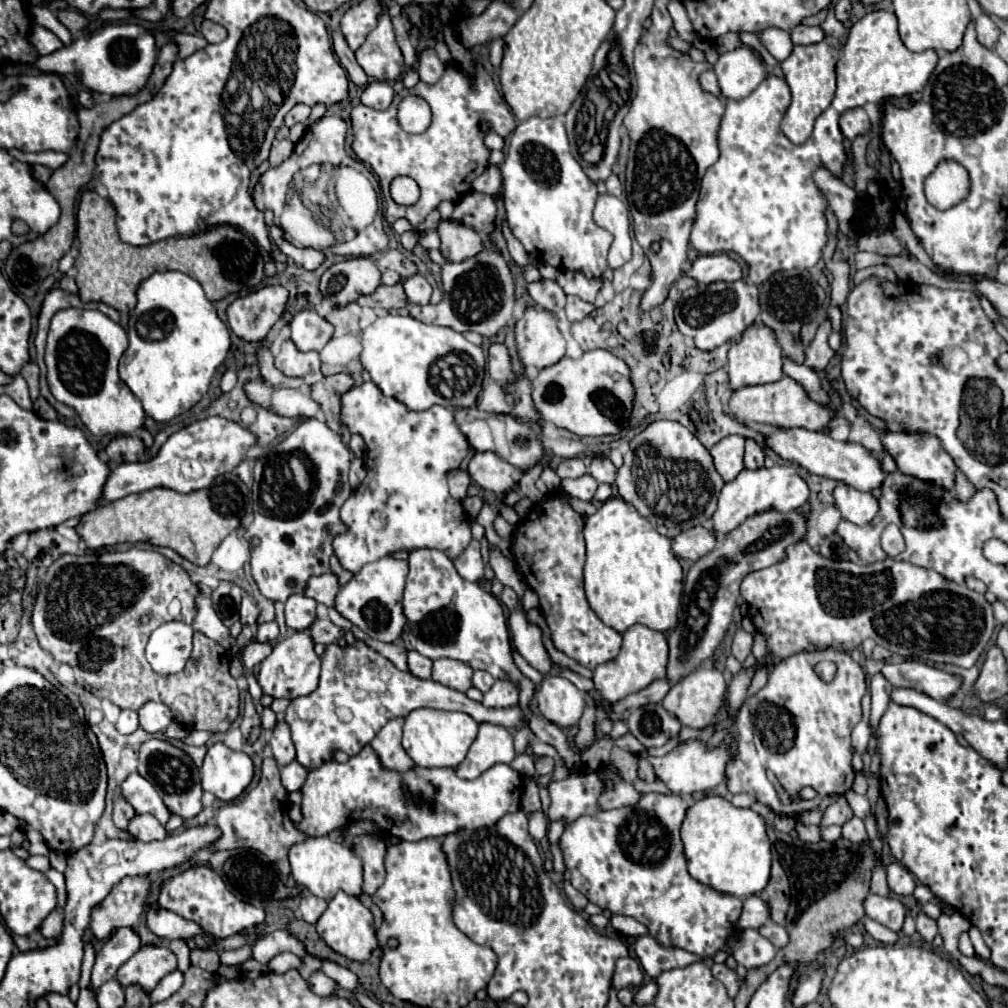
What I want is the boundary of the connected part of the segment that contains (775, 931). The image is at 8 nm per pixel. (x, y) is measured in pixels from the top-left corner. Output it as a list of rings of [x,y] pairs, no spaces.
[[[772,921],[766,923],[764,927],[760,927],[760,933],[768,941],[772,941],[776,947],[784,947],[788,943],[788,931],[782,925],[778,925],[778,923],[772,923]]]

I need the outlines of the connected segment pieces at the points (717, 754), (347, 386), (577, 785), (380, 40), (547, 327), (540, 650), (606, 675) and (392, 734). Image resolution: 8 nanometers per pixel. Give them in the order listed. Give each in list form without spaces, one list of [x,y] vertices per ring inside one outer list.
[[[688,739],[686,743],[678,745],[674,751],[670,751],[664,757],[652,757],[648,751],[640,751],[638,759],[648,759],[652,761],[652,767],[656,769],[656,777],[666,783],[666,787],[672,793],[686,795],[686,793],[700,793],[708,791],[716,785],[720,785],[726,777],[726,763],[728,763],[728,747],[726,743],[720,743],[718,747],[710,749],[704,741],[700,739]]]
[[[338,373],[338,375],[330,375],[324,377],[322,381],[312,385],[312,397],[320,403],[324,415],[326,415],[326,423],[328,427],[332,427],[338,432],[342,441],[348,445],[351,439],[351,433],[340,421],[340,395],[344,395],[346,391],[350,391],[354,387],[354,379],[348,373]]]
[[[570,771],[562,781],[552,781],[548,785],[550,793],[550,821],[564,821],[570,825],[582,815],[596,815],[600,809],[598,799],[604,791],[604,773],[592,771]]]
[[[388,13],[378,17],[376,29],[370,31],[364,45],[356,51],[356,61],[376,81],[394,83],[404,71],[404,57],[396,43],[396,31]]]
[[[528,305],[524,309],[522,319],[516,323],[516,343],[518,343],[520,361],[524,363],[524,367],[534,365],[534,367],[542,369],[552,363],[558,363],[566,355],[566,339],[558,327],[556,315],[548,309],[536,307],[536,305]]]
[[[518,605],[516,611],[512,611],[508,625],[510,625],[510,633],[512,633],[512,639],[514,639],[516,651],[534,669],[538,669],[540,673],[548,673],[552,663],[550,663],[550,657],[548,657],[548,653],[542,645],[542,633],[536,625],[526,621],[526,617],[522,613],[522,605]]]
[[[632,625],[622,637],[624,637],[624,645],[622,645],[618,657],[596,667],[596,677],[592,677],[596,691],[598,691],[598,697],[608,703],[616,703],[630,693],[642,691],[652,681],[666,677],[668,641],[662,631],[654,631],[646,625]]]
[[[392,719],[388,721],[376,735],[376,739],[370,743],[372,749],[378,753],[378,759],[384,769],[406,773],[414,769],[414,761],[406,755],[400,739],[402,739],[402,725],[404,719]]]

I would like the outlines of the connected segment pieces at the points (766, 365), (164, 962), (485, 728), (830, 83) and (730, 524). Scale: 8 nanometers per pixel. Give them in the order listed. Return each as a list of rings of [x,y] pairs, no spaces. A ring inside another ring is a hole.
[[[754,323],[748,331],[744,331],[738,339],[732,341],[732,347],[728,351],[728,375],[732,391],[748,385],[764,385],[782,379],[782,351],[768,327],[758,327]]]
[[[144,945],[140,947],[116,973],[116,979],[122,987],[140,985],[150,993],[158,981],[176,969],[176,955],[162,945]]]
[[[482,723],[466,759],[456,767],[456,775],[460,779],[476,779],[496,763],[510,763],[514,755],[510,731],[502,725]]]
[[[824,37],[820,43],[814,45],[794,45],[790,57],[782,61],[782,71],[792,91],[792,103],[782,119],[782,131],[796,145],[804,143],[812,135],[816,117],[822,111],[826,111],[834,99],[836,93],[834,67],[838,55],[840,55],[840,41],[836,37]]]
[[[774,465],[772,469],[760,469],[760,471],[748,471],[744,469],[734,481],[728,481],[720,495],[718,495],[718,507],[714,515],[710,517],[712,531],[718,537],[728,535],[734,527],[744,523],[748,517],[754,517],[758,513],[766,511],[778,511],[778,513],[790,513],[802,507],[808,501],[808,485],[802,477],[794,473],[794,467],[780,467]]]

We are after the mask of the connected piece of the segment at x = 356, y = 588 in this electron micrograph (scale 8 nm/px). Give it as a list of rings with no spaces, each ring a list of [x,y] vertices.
[[[382,557],[368,563],[346,583],[336,599],[336,611],[360,627],[368,637],[384,643],[394,643],[406,631],[408,619],[402,611],[402,593],[406,585],[408,563],[404,559]]]

